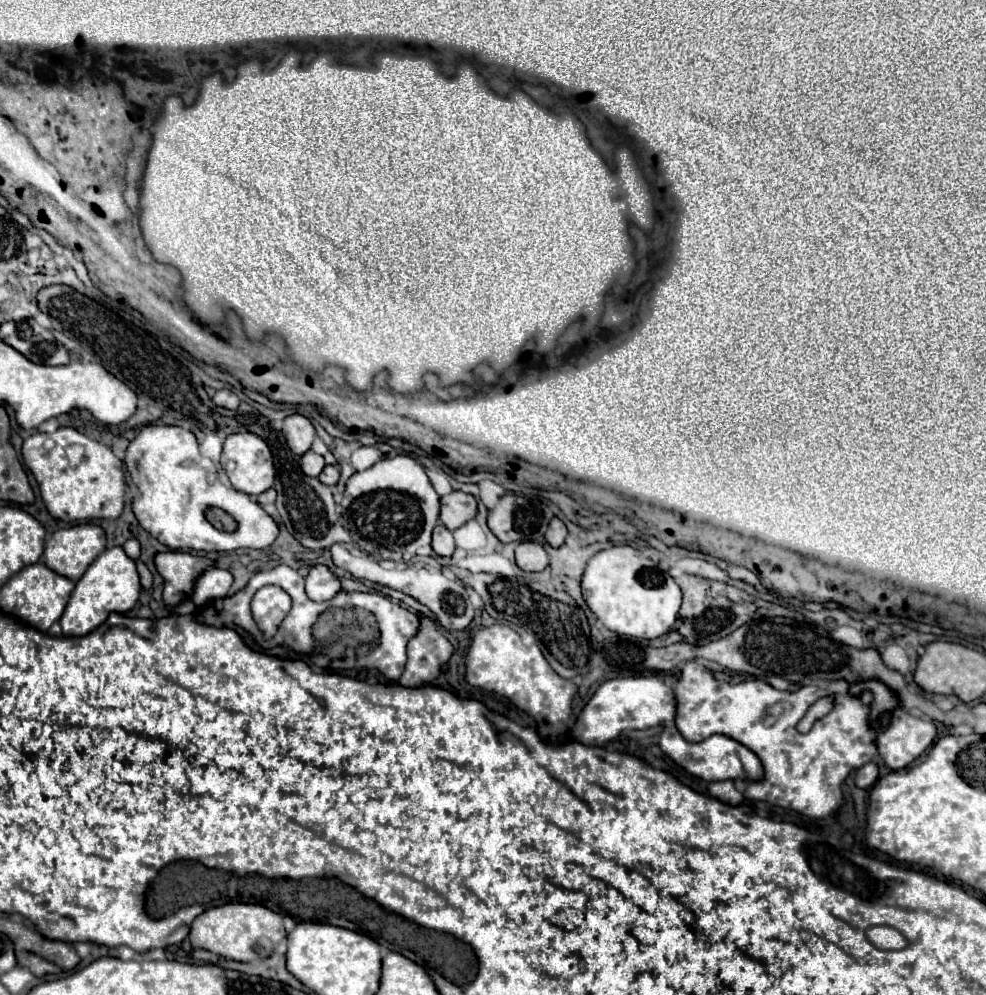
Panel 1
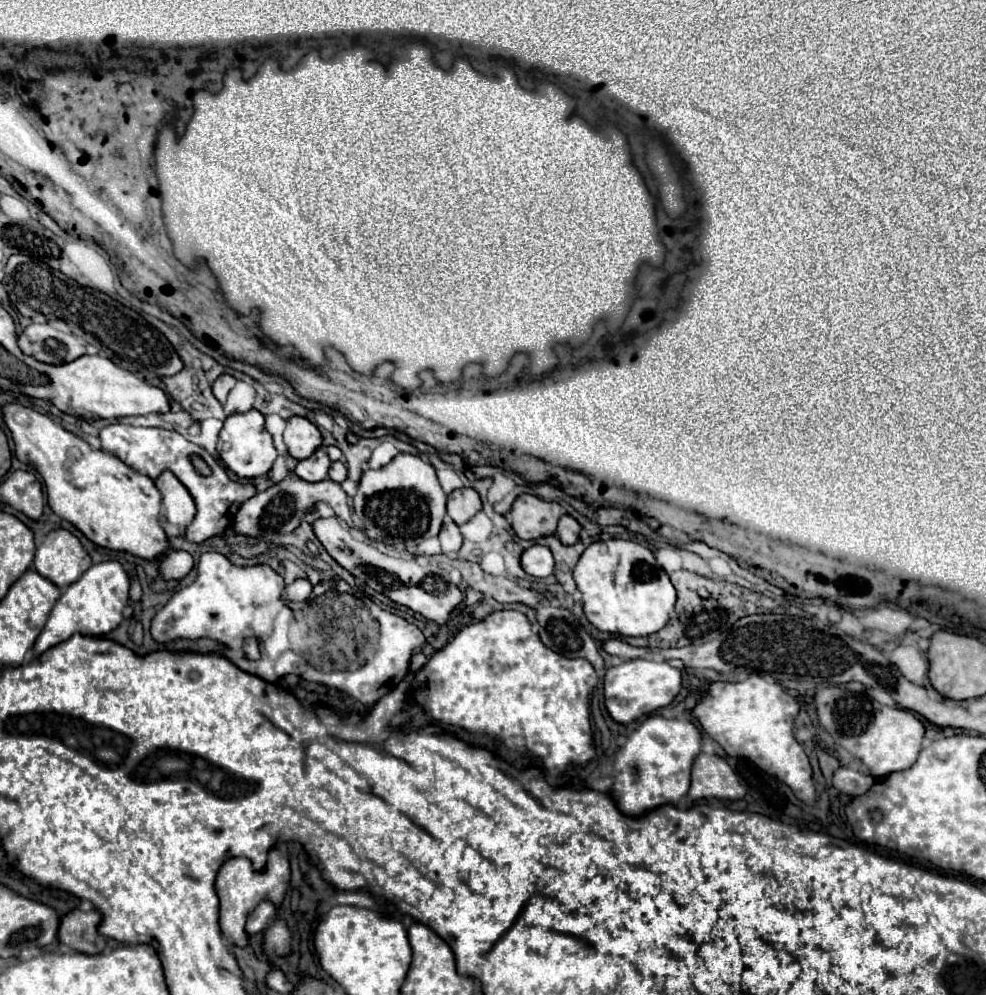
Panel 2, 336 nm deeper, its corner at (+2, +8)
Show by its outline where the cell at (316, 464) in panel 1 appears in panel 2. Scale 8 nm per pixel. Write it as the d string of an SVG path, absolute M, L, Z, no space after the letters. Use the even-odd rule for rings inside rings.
M318 448L310 458L300 460L294 472L296 472L302 480L320 482L320 480L328 478L328 470L330 470L330 458L328 458L328 454L326 454L324 448Z

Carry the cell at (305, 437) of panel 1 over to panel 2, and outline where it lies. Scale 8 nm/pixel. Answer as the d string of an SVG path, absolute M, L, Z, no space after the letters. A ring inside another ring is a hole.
M292 416L286 420L284 444L288 446L292 458L304 460L322 444L322 436L320 430L310 420L302 416Z

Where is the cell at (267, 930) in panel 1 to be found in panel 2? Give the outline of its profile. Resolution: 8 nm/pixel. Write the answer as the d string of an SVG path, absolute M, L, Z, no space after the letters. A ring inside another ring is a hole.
M276 848L268 856L268 866L264 872L254 872L248 858L230 858L224 862L224 866L220 868L218 878L216 878L216 892L218 892L218 900L220 900L218 924L230 944L242 946L242 948L248 946L250 936L244 930L244 926L246 926L250 912L254 912L254 908L262 900L270 900L274 906L280 906L286 896L288 882L290 882L290 864Z

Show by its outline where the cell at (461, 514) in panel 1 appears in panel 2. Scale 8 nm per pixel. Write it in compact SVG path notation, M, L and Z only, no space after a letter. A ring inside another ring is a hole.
M458 488L448 494L448 516L460 526L468 522L478 510L482 510L482 502L476 490Z

